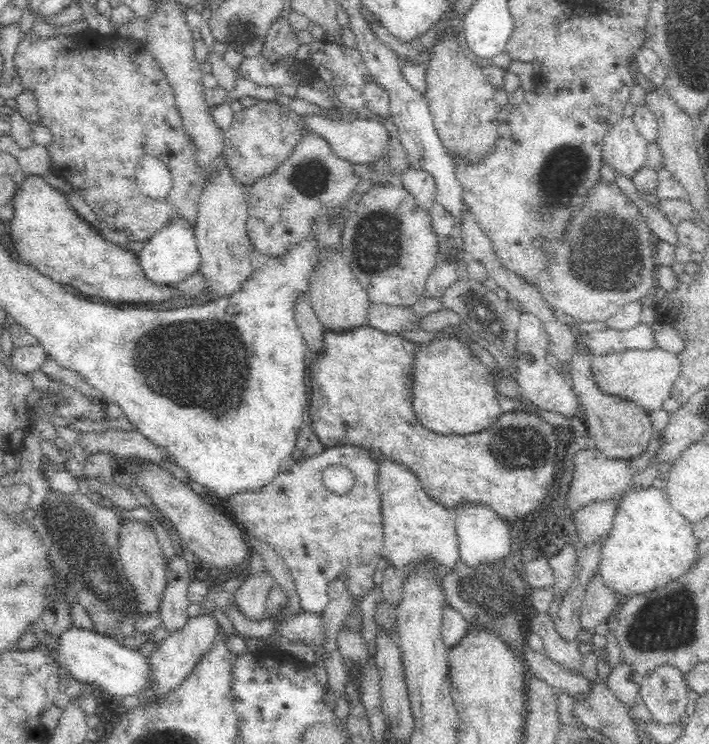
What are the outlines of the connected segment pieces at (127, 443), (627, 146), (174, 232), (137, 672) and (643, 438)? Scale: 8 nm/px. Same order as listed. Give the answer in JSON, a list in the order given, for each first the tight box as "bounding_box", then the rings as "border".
[{"bounding_box":[76,430,177,464],"border":[[[104,430],[104,432],[86,432],[76,440],[77,446],[86,455],[108,454],[115,460],[126,456],[141,456],[158,464],[173,462],[177,458],[168,449],[156,445],[139,431]]]},{"bounding_box":[603,117,648,180],"border":[[[622,117],[606,133],[603,140],[603,162],[618,176],[632,180],[647,161],[648,142],[634,126],[633,119]]]},{"bounding_box":[136,220,200,287],"border":[[[180,220],[162,227],[144,243],[142,250],[136,254],[136,259],[140,263],[142,275],[152,284],[170,287],[174,283],[196,274],[200,257],[198,257],[198,251],[194,244],[192,227]]]},{"bounding_box":[44,628,146,698],"border":[[[69,628],[58,636],[56,646],[44,645],[47,654],[54,659],[58,668],[64,668],[70,674],[69,680],[96,686],[100,694],[118,698],[124,694],[132,694],[138,686],[144,684],[146,663],[144,656],[124,646],[84,628]]]},{"bounding_box":[571,347,655,460],"border":[[[577,347],[572,359],[571,386],[578,395],[591,445],[611,459],[631,460],[640,456],[650,446],[655,436],[648,413],[634,402],[623,401],[616,396],[598,392],[591,376],[590,358],[592,355],[584,347]]]}]

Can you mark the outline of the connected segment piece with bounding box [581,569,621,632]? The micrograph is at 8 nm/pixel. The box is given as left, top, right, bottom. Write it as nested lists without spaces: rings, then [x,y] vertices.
[[[601,569],[590,579],[586,596],[581,608],[582,627],[589,629],[600,622],[604,623],[608,616],[616,613],[621,605],[616,598],[616,592],[605,580]]]

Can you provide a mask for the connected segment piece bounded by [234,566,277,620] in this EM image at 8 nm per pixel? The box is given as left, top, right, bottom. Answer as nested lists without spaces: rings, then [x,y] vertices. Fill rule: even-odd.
[[[264,566],[262,572],[254,572],[236,589],[234,603],[252,620],[267,618],[265,606],[267,596],[276,585],[276,578]]]

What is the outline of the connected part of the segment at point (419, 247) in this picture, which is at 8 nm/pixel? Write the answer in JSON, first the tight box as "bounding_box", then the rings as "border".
{"bounding_box":[341,183,438,306],"border":[[[398,183],[374,187],[363,194],[356,212],[350,213],[342,239],[341,255],[350,266],[353,275],[367,292],[372,305],[412,306],[424,294],[424,288],[438,258],[437,236],[430,227],[428,211],[414,205],[414,199]]]}

